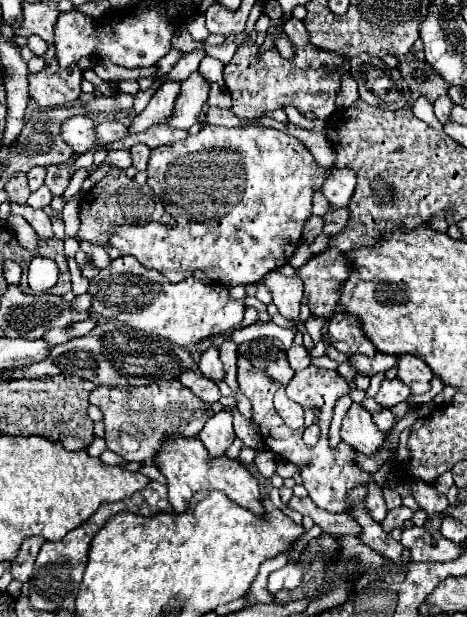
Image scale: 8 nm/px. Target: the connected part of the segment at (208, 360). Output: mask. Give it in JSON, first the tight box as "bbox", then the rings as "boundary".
{"bbox":[198,347,224,381],"boundary":[[[214,347],[202,353],[198,367],[200,367],[202,375],[212,379],[212,381],[218,381],[224,377],[224,369],[222,369],[222,363],[218,359],[218,349],[214,349]]]}

